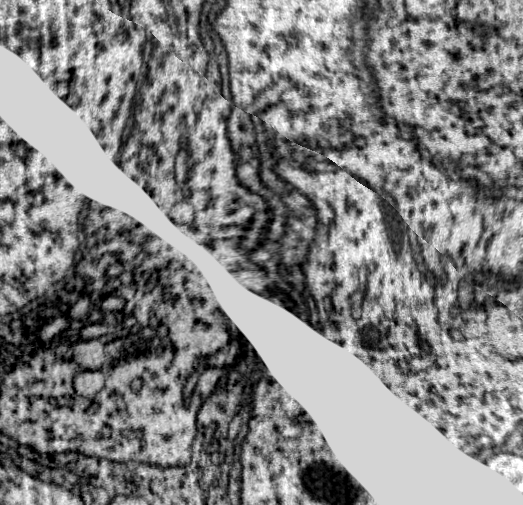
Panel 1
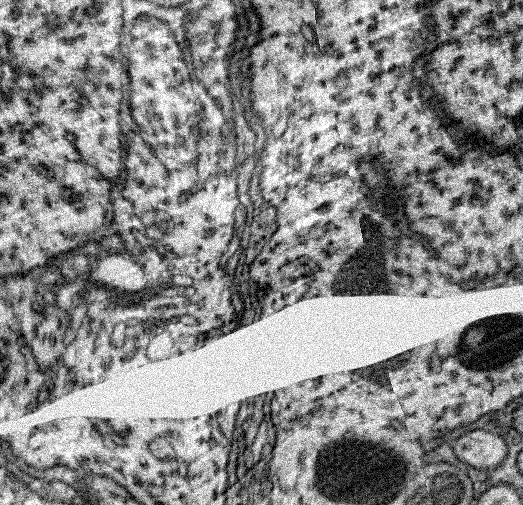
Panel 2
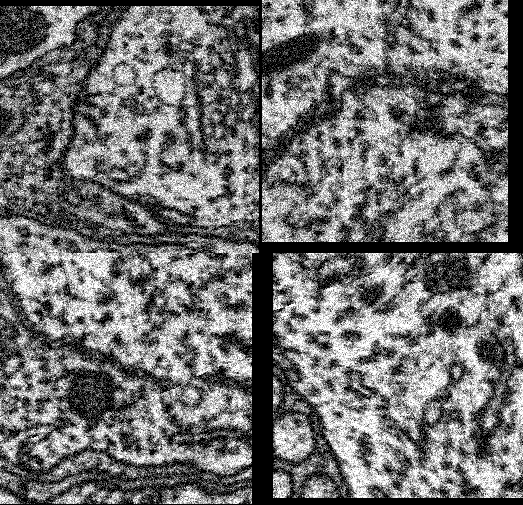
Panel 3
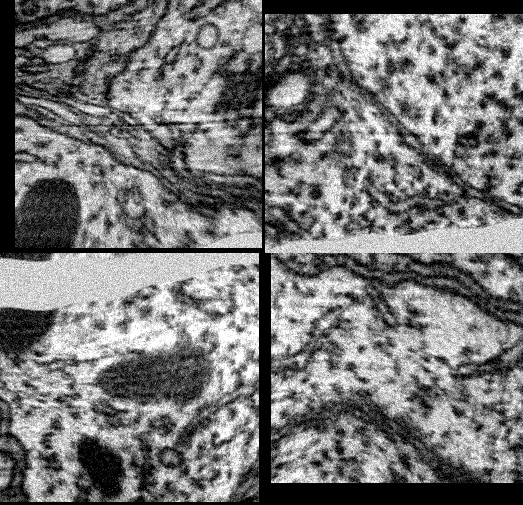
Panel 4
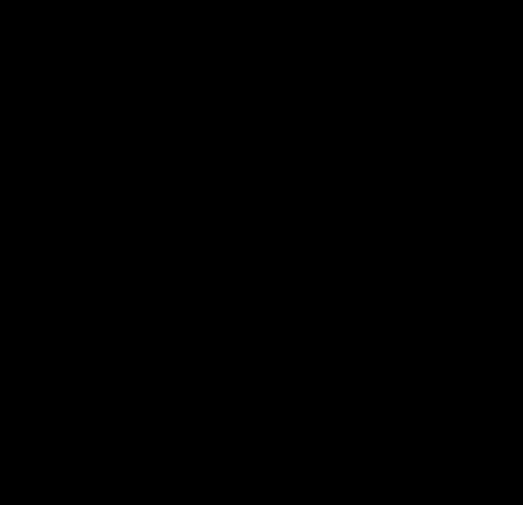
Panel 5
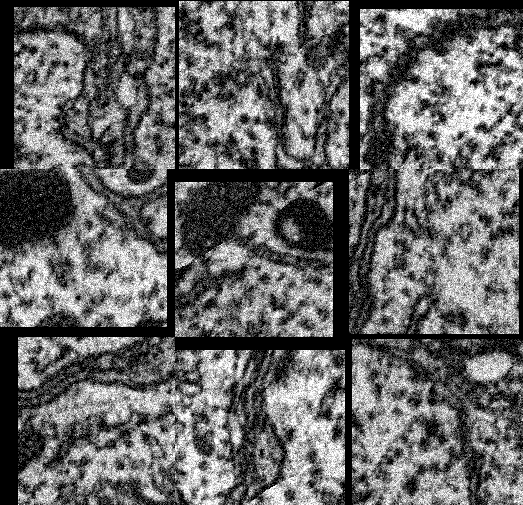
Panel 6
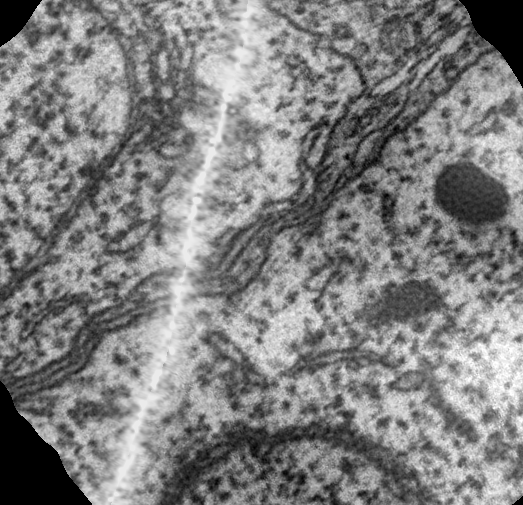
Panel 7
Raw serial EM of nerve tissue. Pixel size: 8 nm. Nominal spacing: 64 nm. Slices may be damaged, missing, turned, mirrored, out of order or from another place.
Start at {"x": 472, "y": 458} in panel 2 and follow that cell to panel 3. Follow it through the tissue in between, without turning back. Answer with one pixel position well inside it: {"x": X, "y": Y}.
{"x": 292, "y": 437}

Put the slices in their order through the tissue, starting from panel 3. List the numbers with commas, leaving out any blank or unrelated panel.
3, 1, 7, 4, 6, 2

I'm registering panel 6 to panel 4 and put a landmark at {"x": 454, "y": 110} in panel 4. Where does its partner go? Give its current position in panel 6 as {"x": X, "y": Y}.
{"x": 257, "y": 26}

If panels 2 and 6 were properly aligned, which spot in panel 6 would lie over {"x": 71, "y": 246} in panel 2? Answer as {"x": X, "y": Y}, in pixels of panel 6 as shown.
{"x": 430, "y": 381}

